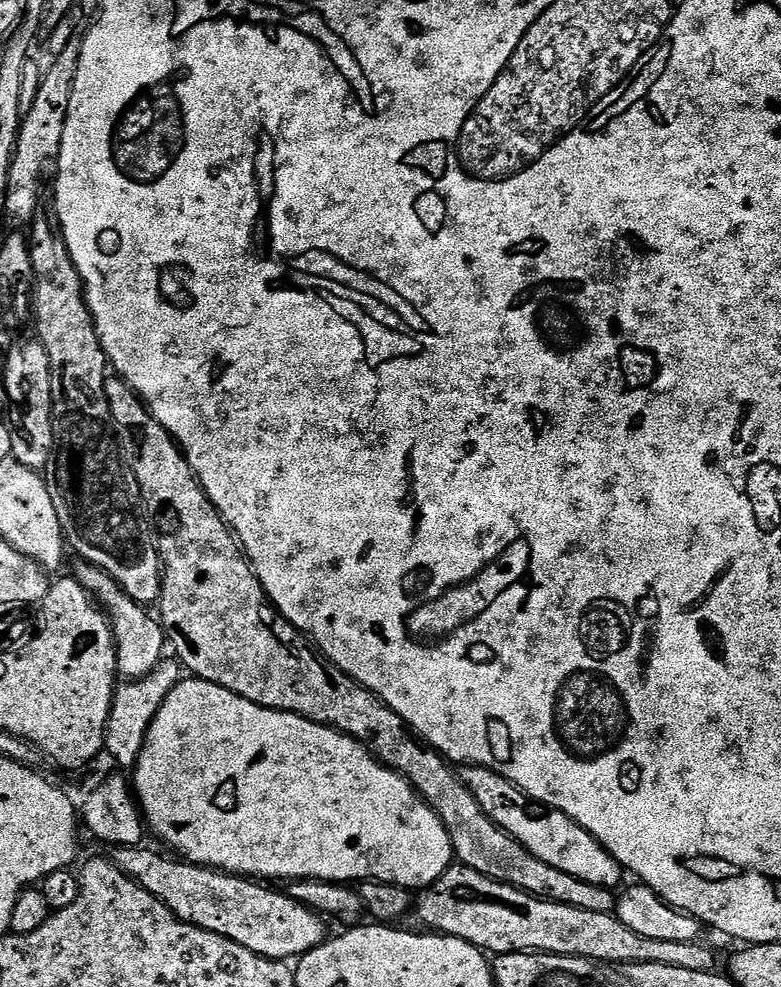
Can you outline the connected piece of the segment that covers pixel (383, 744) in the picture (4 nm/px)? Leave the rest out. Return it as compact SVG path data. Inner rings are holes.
M115 374L109 375L104 381L104 389L119 439L127 455L129 452L133 456L130 467L140 487L143 503L152 504L150 520L154 525L156 548L160 551L162 569L158 619L166 633L171 651L172 648L176 651L175 659L187 671L189 668L192 671L189 673L195 679L214 682L258 706L266 706L279 712L293 712L310 722L336 728L339 732L345 732L359 740L380 763L407 778L414 791L440 815L441 822L450 834L453 857L470 870L478 870L478 874L486 874L486 878L514 886L526 894L537 896L539 900L574 906L578 910L612 912L617 901L613 889L582 882L582 878L574 878L574 874L566 874L554 866L546 866L546 862L534 858L528 848L523 848L514 837L490 822L482 806L478 806L475 801L474 794L470 794L468 787L460 780L457 769L437 752L434 745L417 736L401 716L394 714L394 710L386 706L386 702L379 700L373 692L366 690L331 660L327 660L323 652L303 632L298 631L286 617L277 612L264 592L260 579L256 577L255 570L249 564L235 532L228 527L221 518L220 511L204 493L204 488L192 473L192 467L176 439L153 418L147 404L125 380Z

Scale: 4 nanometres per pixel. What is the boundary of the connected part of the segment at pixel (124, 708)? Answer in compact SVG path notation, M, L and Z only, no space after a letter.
M165 658L158 666L154 666L154 670L150 670L150 674L146 674L146 678L130 680L117 687L104 731L106 756L114 763L128 768L127 770L135 769L142 754L142 746L146 742L146 734L150 730L150 722L154 722L154 714L158 714L162 702L166 702L166 694L170 694L170 690L174 690L174 686L179 684L181 679L181 665L175 659Z

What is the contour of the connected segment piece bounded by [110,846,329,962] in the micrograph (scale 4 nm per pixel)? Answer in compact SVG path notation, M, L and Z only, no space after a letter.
M148 847L112 848L110 859L118 870L122 870L122 874L126 874L138 886L154 894L154 898L162 901L182 922L193 924L202 930L210 930L222 938L230 938L230 942L238 942L238 946L250 950L254 955L265 960L281 962L292 962L305 956L307 952L323 944L329 935L328 928L324 925L326 920L323 915L301 904L283 891L275 892L272 889L275 887L265 886L252 878L234 876L231 872L203 868L201 864L190 864L171 855L163 856L162 853Z

